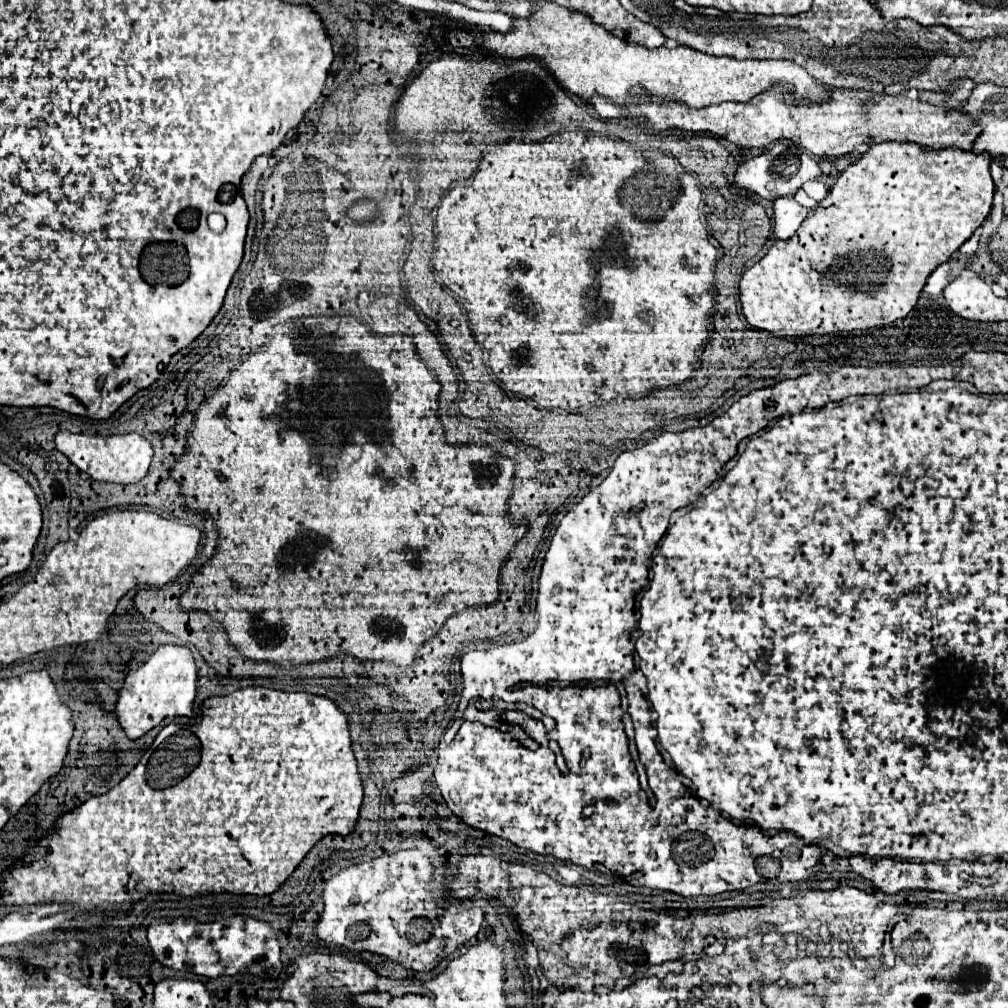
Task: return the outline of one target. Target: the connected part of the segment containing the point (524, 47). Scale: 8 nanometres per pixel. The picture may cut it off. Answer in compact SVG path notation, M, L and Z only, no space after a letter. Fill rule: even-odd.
M557 3L533 5L533 13L527 19L513 17L513 33L483 33L479 45L507 59L539 59L565 91L587 101L599 93L623 107L633 101L629 93L633 85L643 85L651 95L681 101L691 109L719 105L723 101L749 101L781 81L795 85L797 99L807 99L811 105L829 101L827 89L793 61L739 61L733 57L705 55L691 47L649 49L613 37L583 13L575 13Z

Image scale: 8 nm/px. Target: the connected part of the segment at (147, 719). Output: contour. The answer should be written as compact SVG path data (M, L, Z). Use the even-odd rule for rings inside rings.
M161 645L151 659L125 677L125 685L117 701L117 721L129 739L139 739L163 719L193 717L193 699L197 691L197 671L193 655L187 647Z

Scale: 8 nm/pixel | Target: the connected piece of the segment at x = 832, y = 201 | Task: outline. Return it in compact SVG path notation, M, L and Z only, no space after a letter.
M885 141L885 143L873 143L869 145L869 151L851 167L847 167L837 183L833 185L831 193L817 205L813 215L809 215L797 233L787 241L775 241L769 253L751 269L745 271L739 283L739 301L741 301L741 313L745 315L747 323L753 325L753 329L763 329L769 333L775 333L777 337L805 337L805 335L835 335L843 331L863 331L873 327L885 327L891 325L897 319L907 317L907 313L915 307L919 293L927 281L927 277L945 261L951 259L951 255L973 235L977 227L983 225L991 211L995 185L989 171L989 155L987 153L971 153L971 151L959 151L959 149L925 149L915 143L897 143L897 141Z

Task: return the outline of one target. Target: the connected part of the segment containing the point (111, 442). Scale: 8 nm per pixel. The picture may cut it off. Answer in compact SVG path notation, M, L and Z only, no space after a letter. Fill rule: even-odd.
M59 431L55 435L57 449L67 455L67 459L83 473L87 473L95 481L107 481L115 485L133 485L139 483L151 465L153 447L151 443L141 437L139 433L127 433L127 435L73 435L69 431Z

